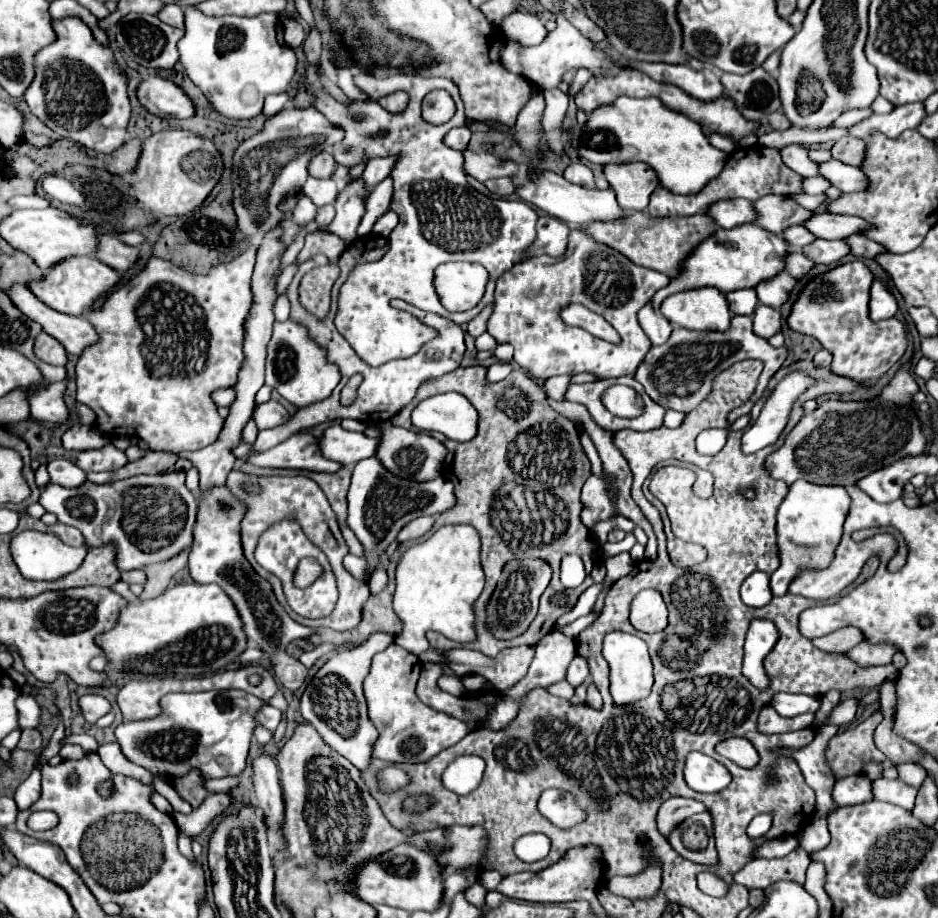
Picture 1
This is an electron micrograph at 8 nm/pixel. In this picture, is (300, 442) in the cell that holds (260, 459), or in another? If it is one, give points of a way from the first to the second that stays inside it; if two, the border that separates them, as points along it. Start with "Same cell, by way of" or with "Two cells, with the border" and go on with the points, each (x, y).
Same cell, by way of (280, 451)

